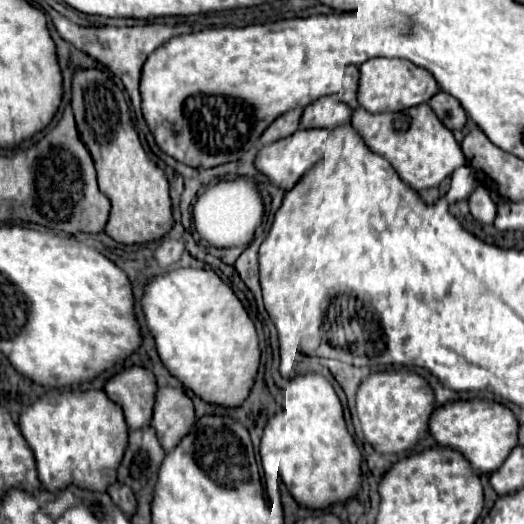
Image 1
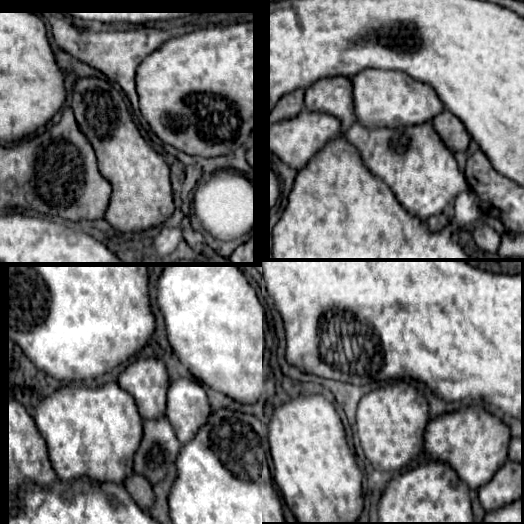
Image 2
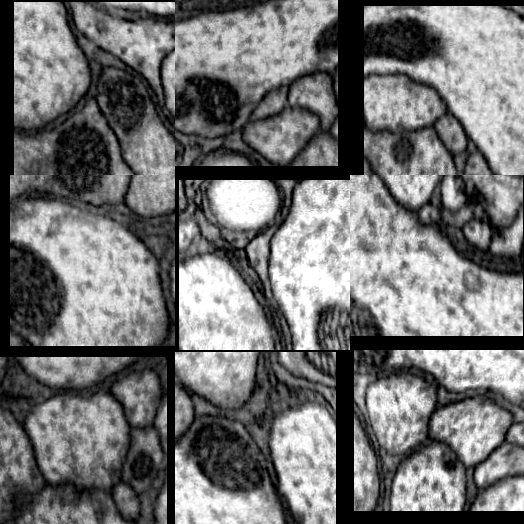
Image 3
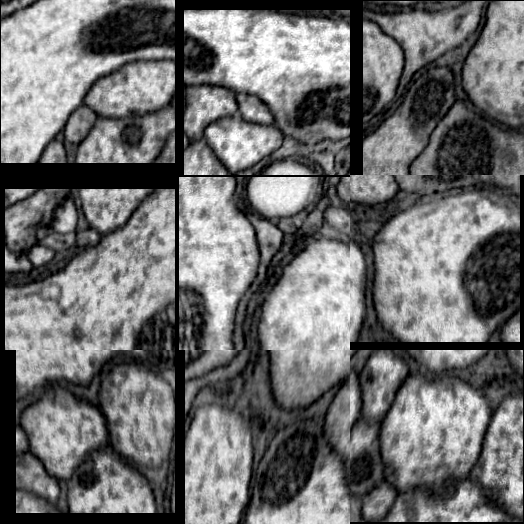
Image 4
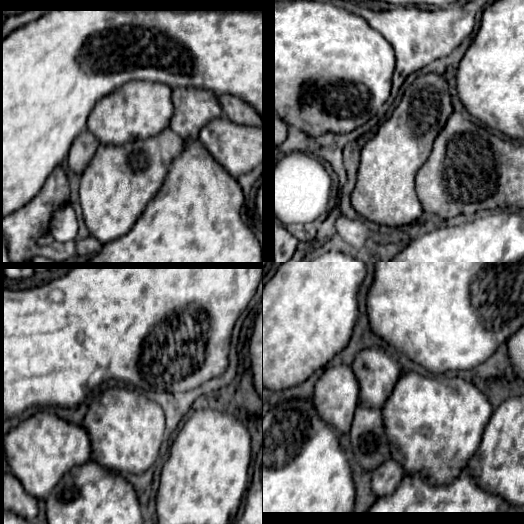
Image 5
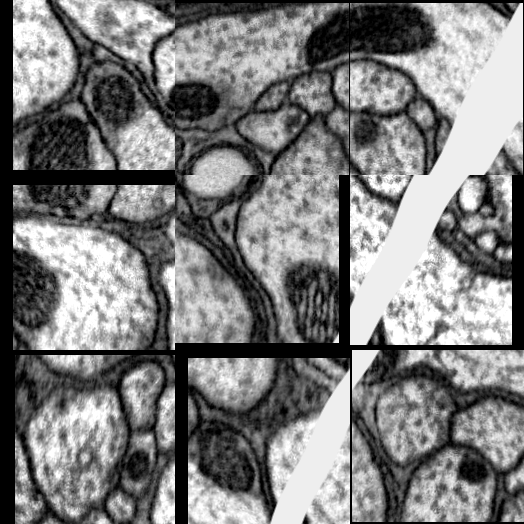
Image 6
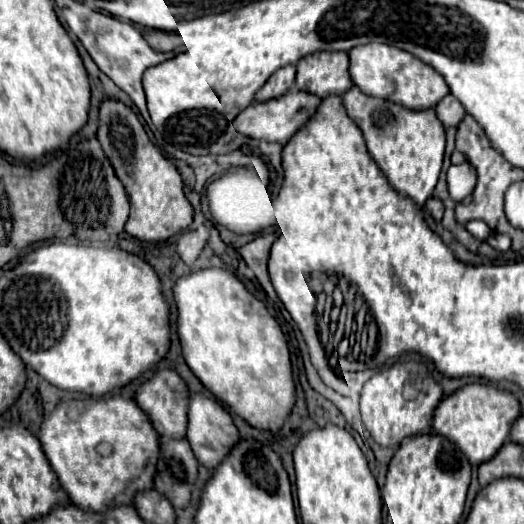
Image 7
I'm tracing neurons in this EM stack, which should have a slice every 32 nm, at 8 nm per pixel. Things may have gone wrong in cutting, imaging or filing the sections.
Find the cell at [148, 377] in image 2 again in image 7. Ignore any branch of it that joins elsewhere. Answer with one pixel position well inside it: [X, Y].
[162, 397]

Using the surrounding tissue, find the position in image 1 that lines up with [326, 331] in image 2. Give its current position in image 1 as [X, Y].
[327, 312]

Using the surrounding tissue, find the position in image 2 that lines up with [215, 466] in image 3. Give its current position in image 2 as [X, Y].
[234, 461]

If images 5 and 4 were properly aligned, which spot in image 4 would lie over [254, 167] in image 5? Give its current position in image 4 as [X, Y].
[255, 162]

